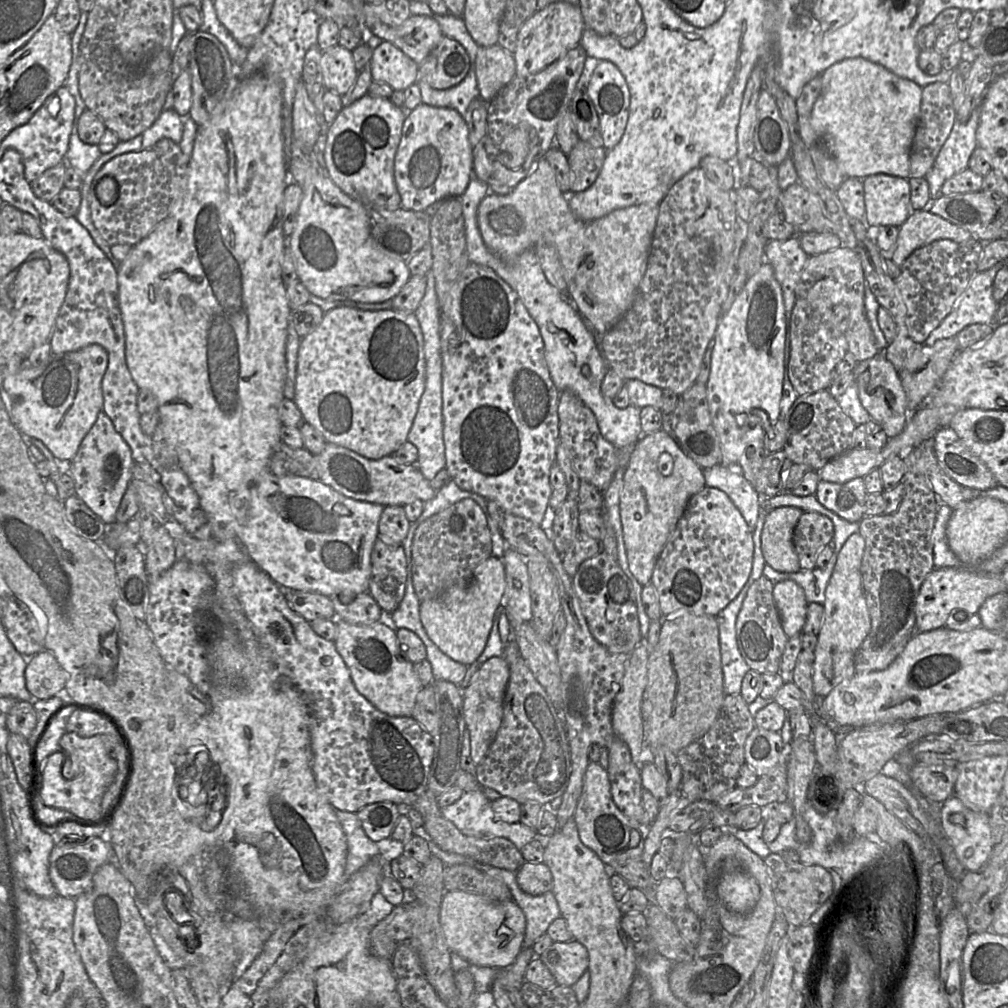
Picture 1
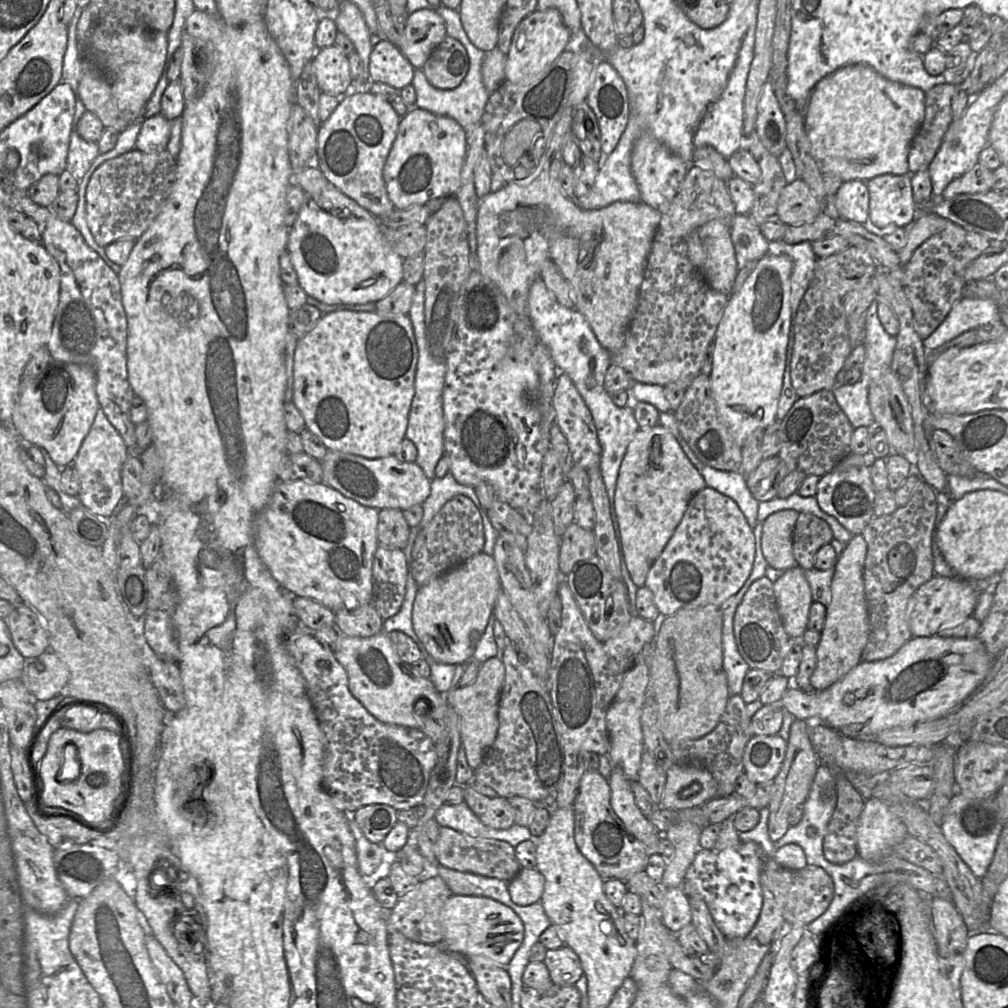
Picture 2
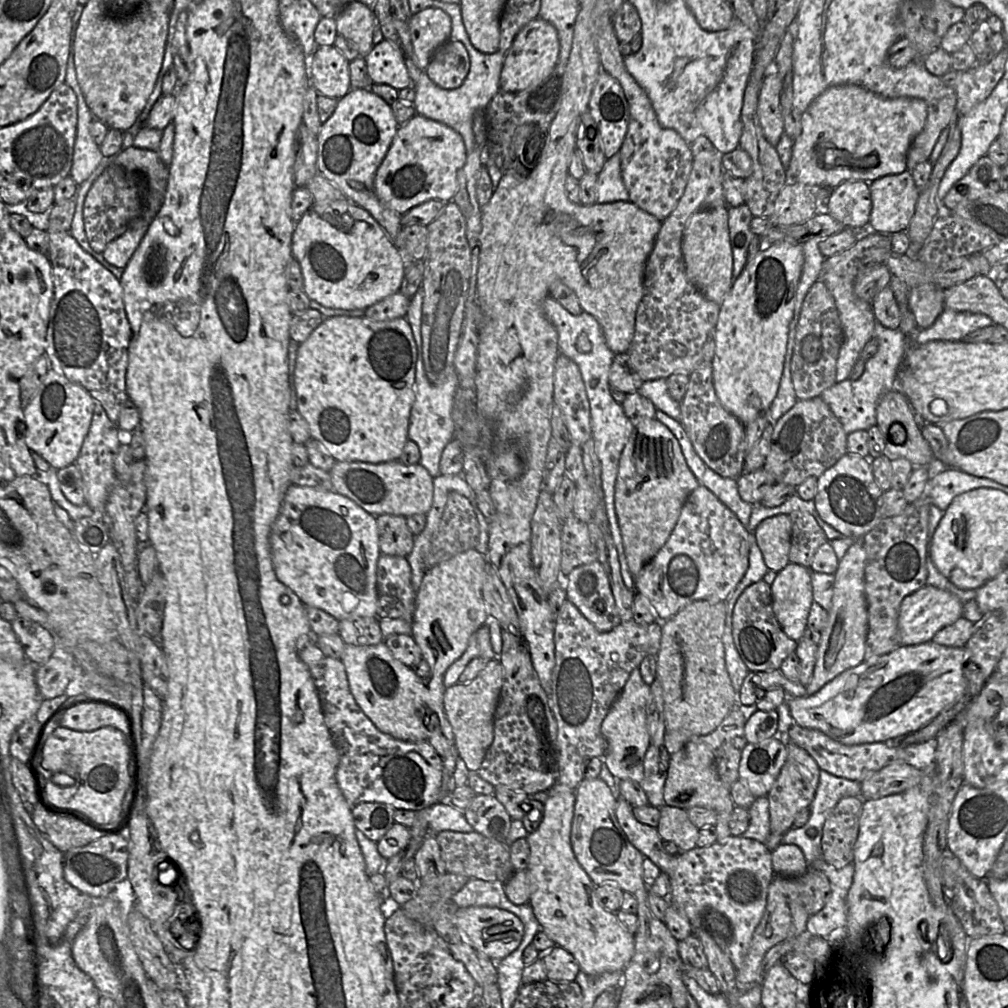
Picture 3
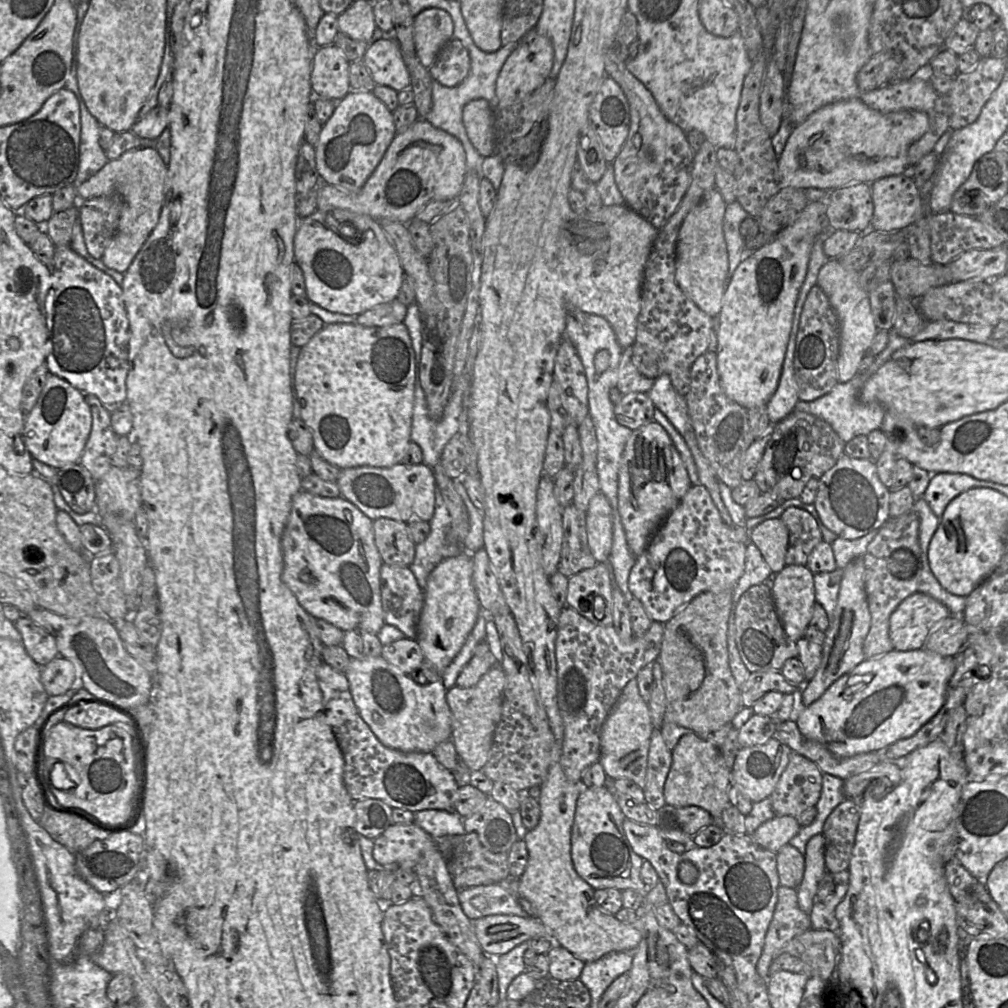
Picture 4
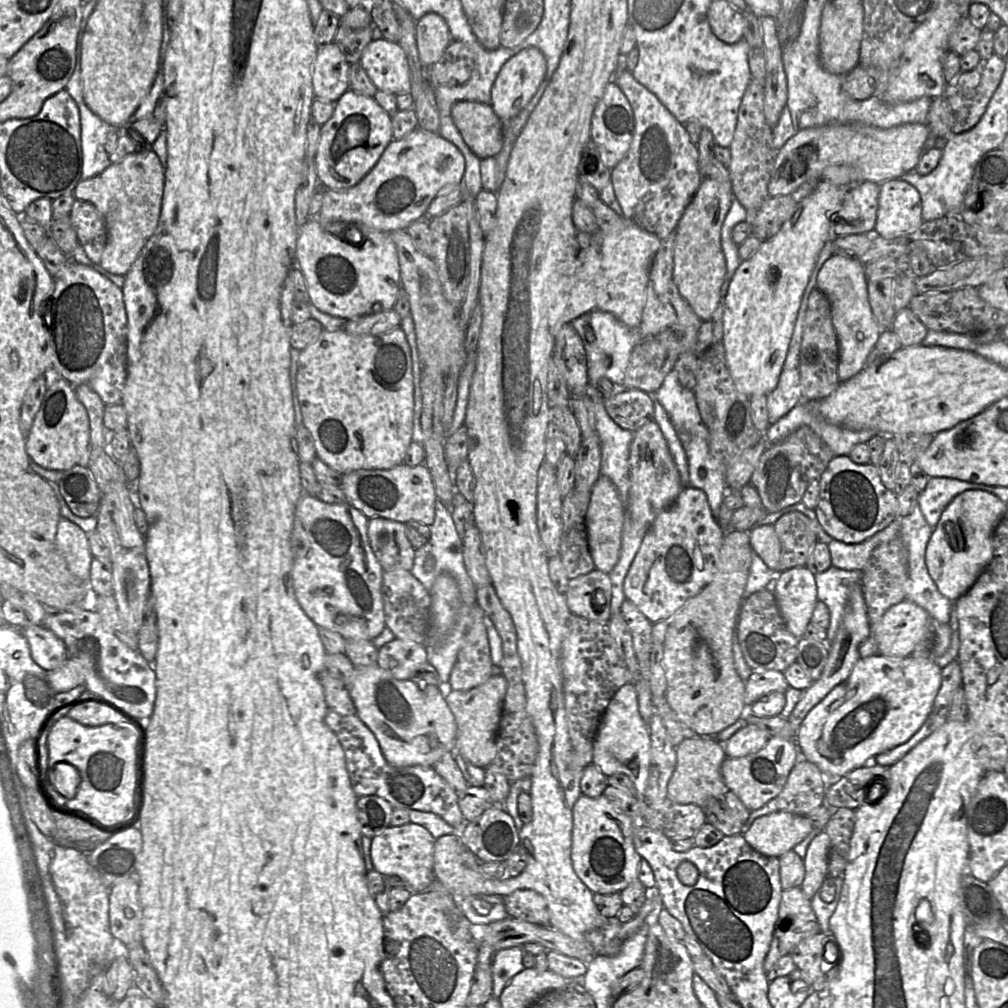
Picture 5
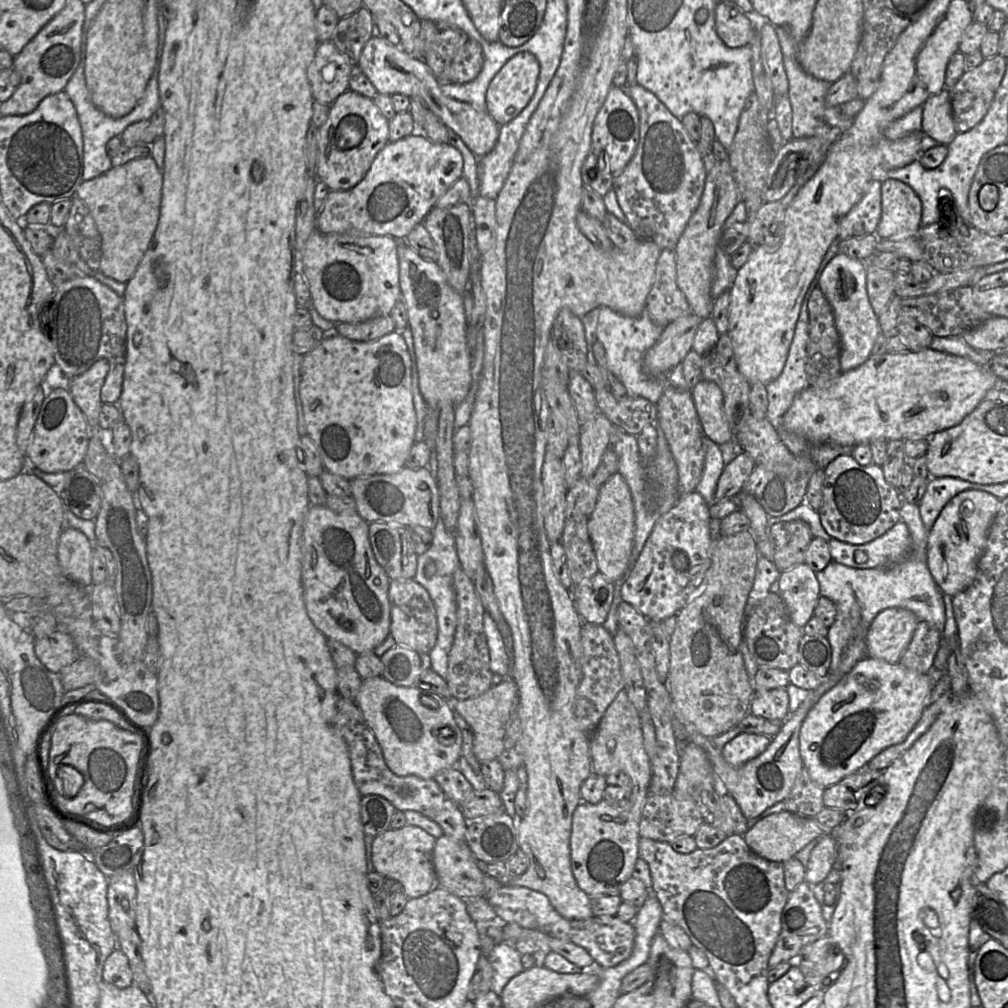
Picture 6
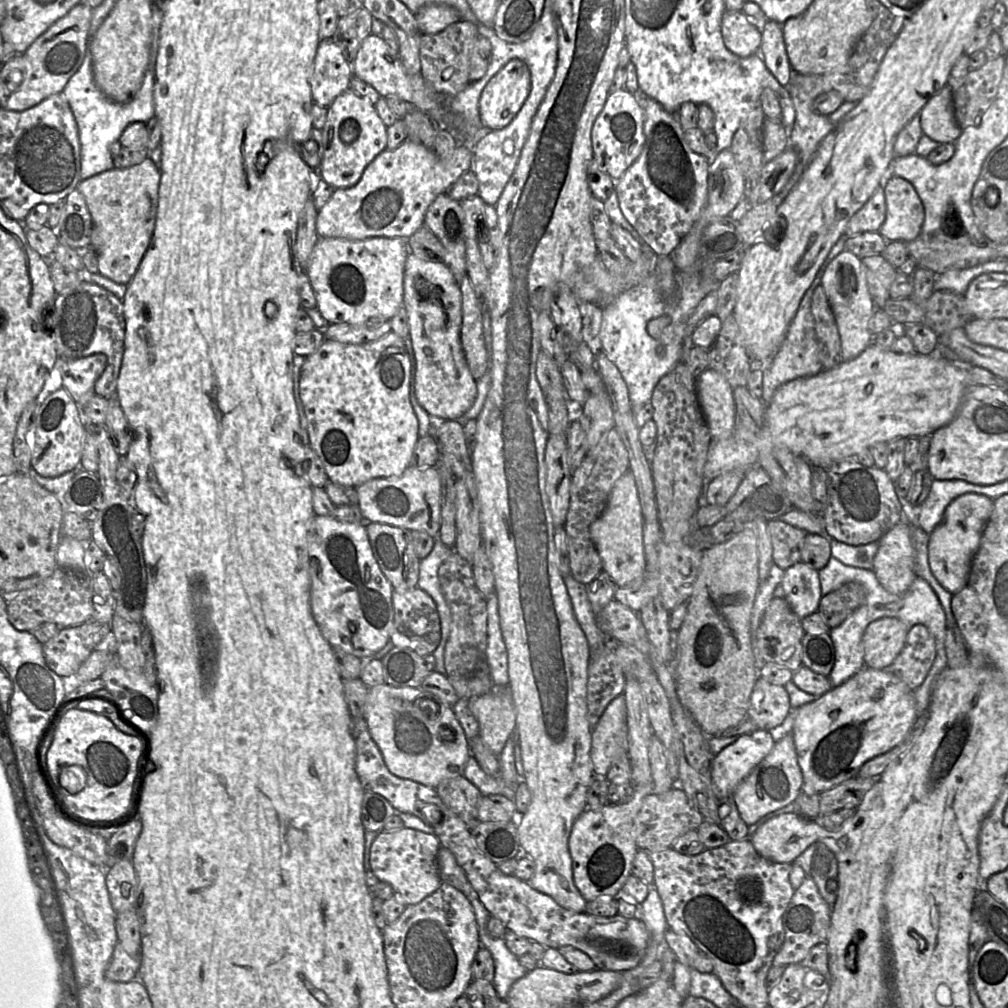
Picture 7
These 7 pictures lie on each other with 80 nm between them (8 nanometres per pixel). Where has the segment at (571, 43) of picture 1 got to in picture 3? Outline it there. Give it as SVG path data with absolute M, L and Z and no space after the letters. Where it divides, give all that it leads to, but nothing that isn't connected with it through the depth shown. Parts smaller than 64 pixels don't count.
M541 18L525 25L507 51L500 75L500 89L506 92L523 91L547 78L558 63L560 44L556 28Z

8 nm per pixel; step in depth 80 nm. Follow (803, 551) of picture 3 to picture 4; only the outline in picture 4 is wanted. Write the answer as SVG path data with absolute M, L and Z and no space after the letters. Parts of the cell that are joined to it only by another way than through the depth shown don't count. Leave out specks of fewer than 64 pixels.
M790 507L780 519L789 532L785 564L806 565L815 546L823 540L814 517L801 508Z

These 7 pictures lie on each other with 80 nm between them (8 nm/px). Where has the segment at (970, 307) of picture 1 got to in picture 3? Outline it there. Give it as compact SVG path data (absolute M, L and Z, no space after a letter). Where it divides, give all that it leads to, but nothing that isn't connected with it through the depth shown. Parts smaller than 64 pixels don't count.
M944 310L931 327L918 333L915 343L962 341L968 334L992 325L992 319L984 314Z

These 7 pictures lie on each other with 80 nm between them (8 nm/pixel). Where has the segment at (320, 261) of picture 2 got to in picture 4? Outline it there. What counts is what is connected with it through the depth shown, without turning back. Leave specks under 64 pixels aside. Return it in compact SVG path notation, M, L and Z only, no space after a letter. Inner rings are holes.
M335 208L329 211L316 209L310 216L300 218L294 237L294 259L303 272L307 299L325 310L345 315L359 316L376 305L392 301L397 297L405 275L397 251L380 222L370 216L346 209ZM345 224L352 224L360 233L359 242L347 239L354 237L354 233L351 229L349 231Z

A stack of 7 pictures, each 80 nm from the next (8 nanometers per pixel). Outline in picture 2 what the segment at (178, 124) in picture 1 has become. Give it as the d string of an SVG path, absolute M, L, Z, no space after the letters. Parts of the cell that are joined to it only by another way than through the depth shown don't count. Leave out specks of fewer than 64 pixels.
M160 113L143 119L135 149L151 153L166 149L171 136L171 120Z

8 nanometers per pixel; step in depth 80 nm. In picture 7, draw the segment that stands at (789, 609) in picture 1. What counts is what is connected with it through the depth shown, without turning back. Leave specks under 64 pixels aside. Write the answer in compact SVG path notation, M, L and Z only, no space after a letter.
M803 562L784 571L781 581L784 599L802 620L818 611L822 598L819 573Z

